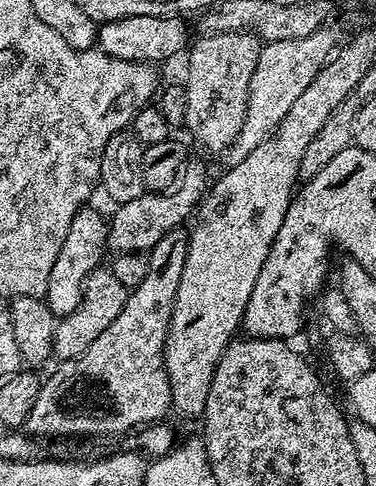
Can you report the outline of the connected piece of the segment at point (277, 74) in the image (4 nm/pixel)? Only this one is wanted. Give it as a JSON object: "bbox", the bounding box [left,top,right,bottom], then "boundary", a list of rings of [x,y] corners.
{"bbox":[225,28,336,167],"boundary":[[[324,28],[297,40],[277,40],[264,45],[257,60],[257,68],[253,72],[245,124],[241,124],[241,132],[237,132],[233,144],[225,151],[228,167],[241,164],[241,160],[245,160],[245,156],[249,156],[253,148],[269,140],[281,120],[285,120],[285,112],[289,112],[301,92],[305,92],[309,84],[313,84],[313,76],[317,76],[317,72],[321,72],[324,64],[336,53],[335,34],[331,30],[333,29]]]}

